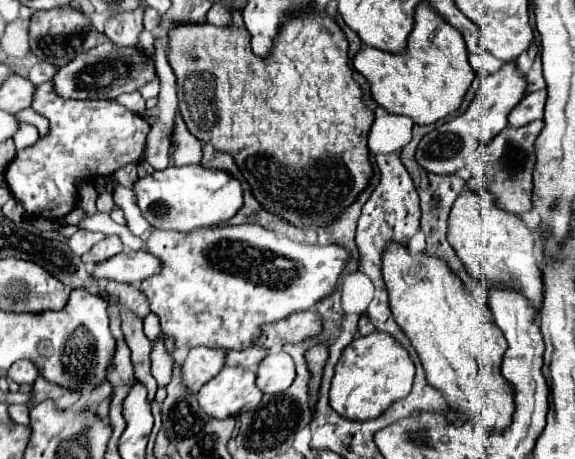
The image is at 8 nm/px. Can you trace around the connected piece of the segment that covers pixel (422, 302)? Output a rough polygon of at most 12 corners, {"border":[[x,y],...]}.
{"border":[[389,243],[383,281],[429,385],[509,425],[507,341],[441,257]]}

